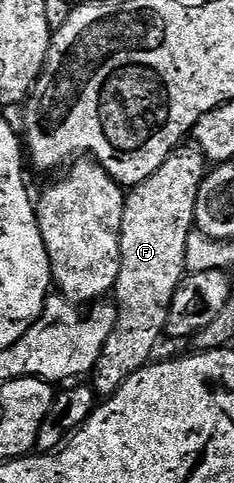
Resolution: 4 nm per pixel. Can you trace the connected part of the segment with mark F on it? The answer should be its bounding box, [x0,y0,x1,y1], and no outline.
[91,148,207,398]

